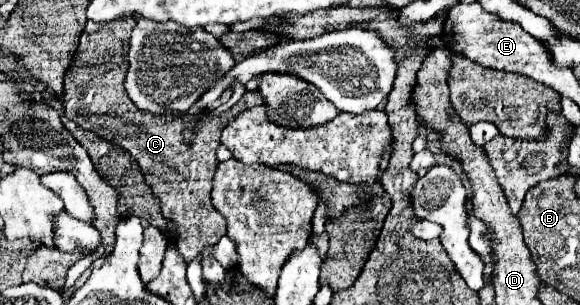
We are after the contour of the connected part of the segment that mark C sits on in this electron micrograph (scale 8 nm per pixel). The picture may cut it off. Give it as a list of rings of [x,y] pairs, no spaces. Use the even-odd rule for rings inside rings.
[[[116,18],[116,22],[86,22],[80,36],[74,60],[64,76],[64,112],[84,130],[100,134],[100,138],[122,146],[138,162],[144,180],[160,198],[162,216],[170,220],[168,242],[178,248],[188,264],[204,246],[216,244],[226,234],[226,222],[210,202],[212,176],[218,166],[216,150],[220,146],[220,132],[224,126],[244,110],[261,105],[263,100],[256,90],[244,92],[240,102],[222,116],[210,116],[208,112],[190,116],[172,112],[166,116],[154,116],[138,110],[124,90],[124,74],[128,70],[128,46],[130,34],[136,26],[136,18]],[[190,124],[202,124],[198,140],[192,146],[180,142],[184,128]]]

